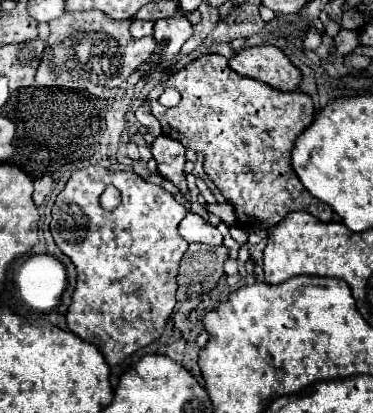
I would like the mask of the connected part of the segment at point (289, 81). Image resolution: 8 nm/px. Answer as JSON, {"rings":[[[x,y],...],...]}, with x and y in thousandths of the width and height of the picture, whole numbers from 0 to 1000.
{"rings":[[[689,109],[646,119],[614,148],[614,162],[651,186],[689,191],[748,220],[791,220],[807,201],[802,167],[737,109]]]}

